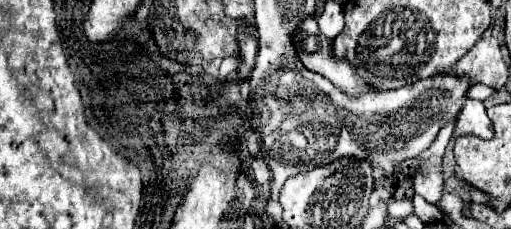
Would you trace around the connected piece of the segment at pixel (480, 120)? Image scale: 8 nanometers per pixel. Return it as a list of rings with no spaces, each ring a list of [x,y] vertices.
[[[467,100],[463,110],[457,116],[453,140],[461,136],[477,136],[483,140],[493,138],[493,124],[489,122],[489,116],[485,112],[483,102],[479,100]]]

